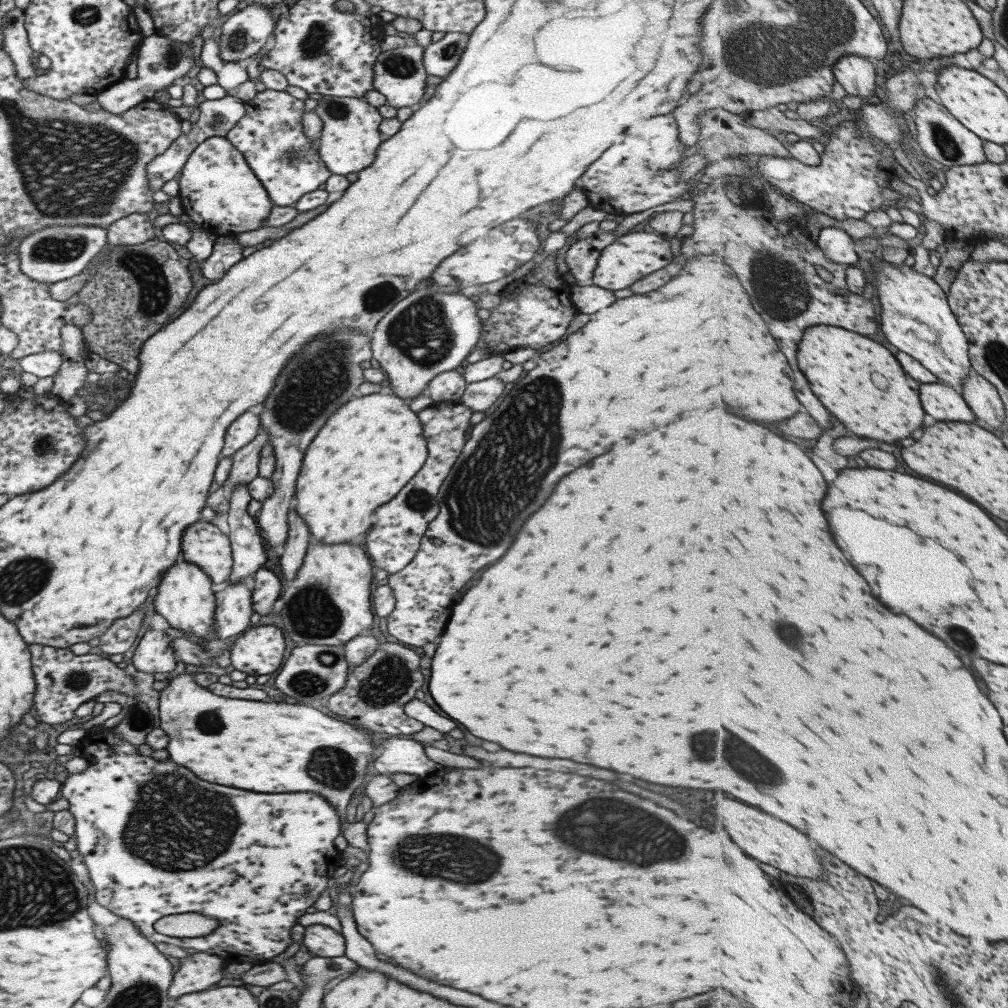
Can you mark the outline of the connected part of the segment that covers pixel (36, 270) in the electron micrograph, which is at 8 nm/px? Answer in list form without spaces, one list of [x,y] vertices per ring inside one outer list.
[[[48,226],[32,232],[14,245],[20,256],[20,270],[32,280],[48,285],[76,276],[107,246],[107,234],[106,228],[98,226]]]

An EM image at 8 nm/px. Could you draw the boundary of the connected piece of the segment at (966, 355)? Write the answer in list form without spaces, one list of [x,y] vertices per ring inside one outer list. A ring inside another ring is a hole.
[[[882,260],[875,270],[876,286],[884,308],[882,328],[888,340],[918,358],[942,381],[964,392],[964,381],[975,367],[971,359],[971,341],[951,306],[949,294],[935,277],[905,263],[898,265]]]

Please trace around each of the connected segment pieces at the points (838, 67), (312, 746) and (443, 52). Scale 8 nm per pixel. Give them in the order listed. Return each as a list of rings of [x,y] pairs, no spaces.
[[[848,55],[835,65],[835,76],[848,95],[875,100],[878,88],[878,64],[864,56]]]
[[[180,674],[170,680],[160,693],[160,728],[170,737],[166,746],[169,758],[190,768],[208,782],[234,786],[252,792],[316,792],[326,798],[340,818],[346,817],[346,806],[354,794],[364,794],[366,766],[378,756],[378,748],[372,734],[360,726],[326,716],[324,712],[286,702],[258,702],[258,700],[234,700],[215,695],[196,683],[194,675]]]
[[[446,33],[437,41],[431,42],[423,52],[423,65],[427,75],[438,76],[443,80],[458,64],[461,54],[469,41],[468,33]]]

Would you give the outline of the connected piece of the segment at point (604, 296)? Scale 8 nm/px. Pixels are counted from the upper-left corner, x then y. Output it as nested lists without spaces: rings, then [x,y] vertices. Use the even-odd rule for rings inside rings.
[[[575,284],[571,286],[571,302],[579,314],[592,314],[608,308],[616,302],[614,291],[594,284]]]

